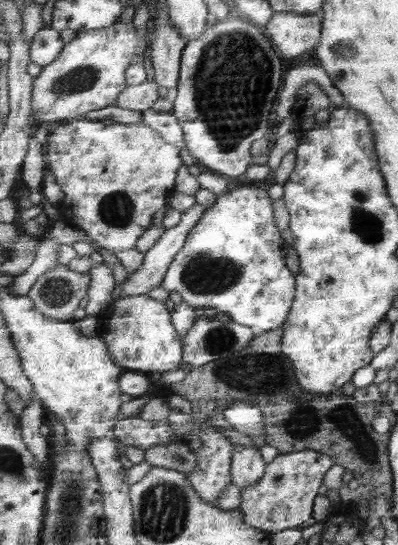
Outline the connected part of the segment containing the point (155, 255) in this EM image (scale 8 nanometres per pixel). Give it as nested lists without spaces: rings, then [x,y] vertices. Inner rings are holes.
[[[195,204],[192,209],[184,212],[181,222],[179,222],[175,228],[166,229],[154,246],[147,251],[141,266],[129,275],[126,284],[118,284],[116,286],[114,300],[116,301],[118,298],[127,298],[128,296],[148,294],[152,288],[161,286],[168,273],[170,264],[175,260],[177,254],[181,252],[181,249],[187,244],[187,238],[189,238],[191,230],[199,224],[199,221],[203,218],[207,209],[207,206]]]

